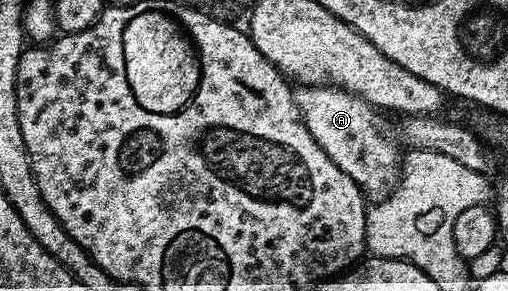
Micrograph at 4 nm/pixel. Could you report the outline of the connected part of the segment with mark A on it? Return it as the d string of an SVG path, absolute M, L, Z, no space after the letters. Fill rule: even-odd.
M300 85L294 91L295 103L313 140L353 180L368 199L387 197L401 177L401 146L387 131L387 122L376 107L364 98L340 90L338 86ZM299 89L299 90L298 90ZM383 117L383 118L382 118ZM395 142L396 143L395 143Z

